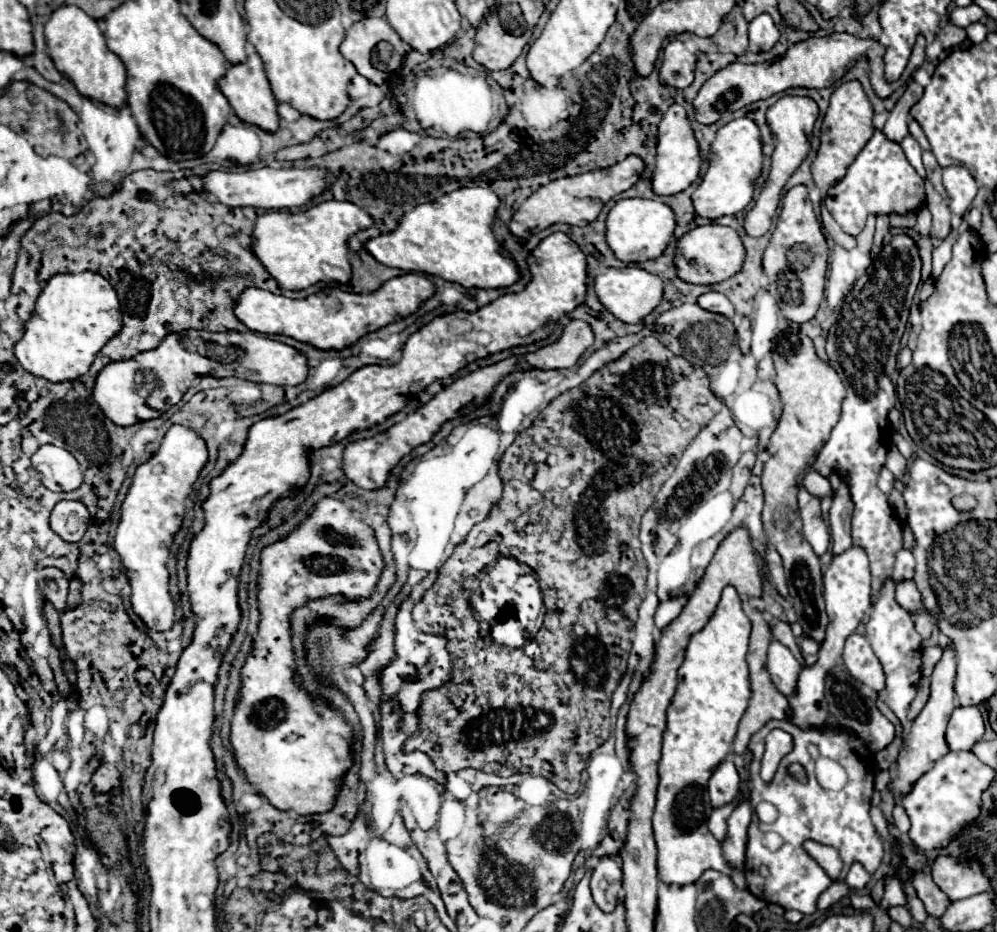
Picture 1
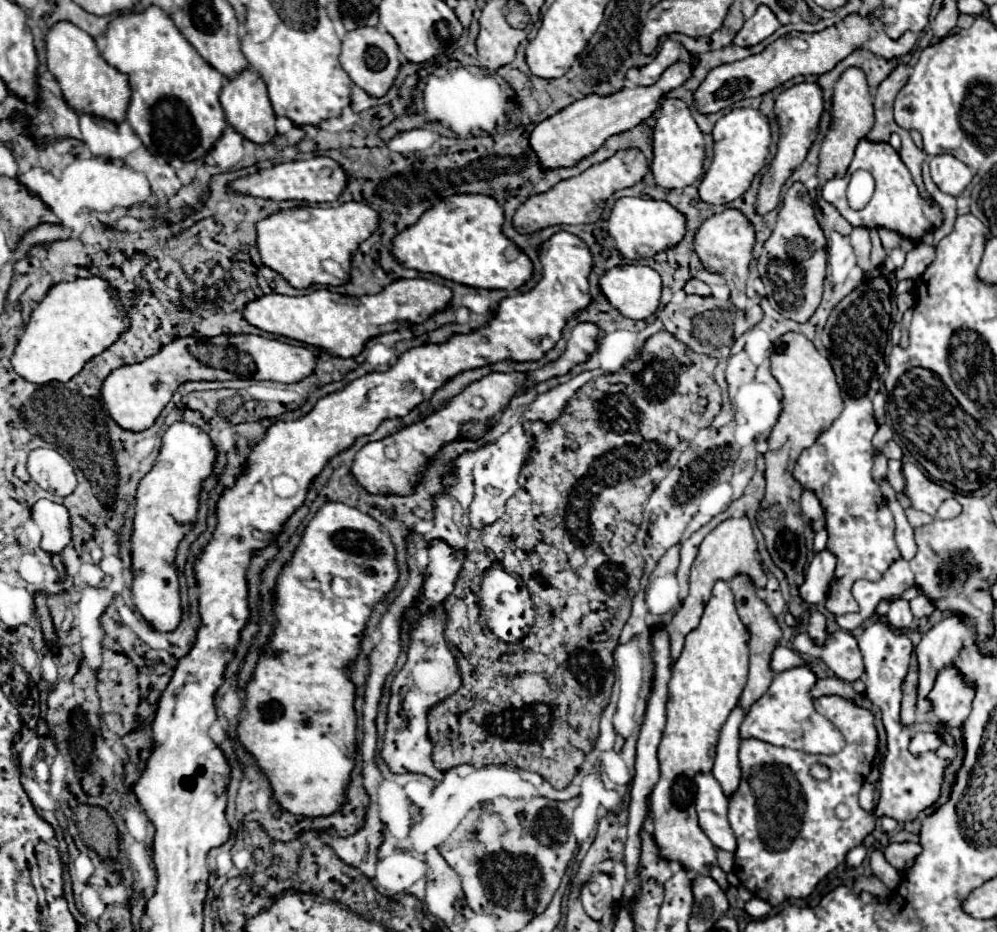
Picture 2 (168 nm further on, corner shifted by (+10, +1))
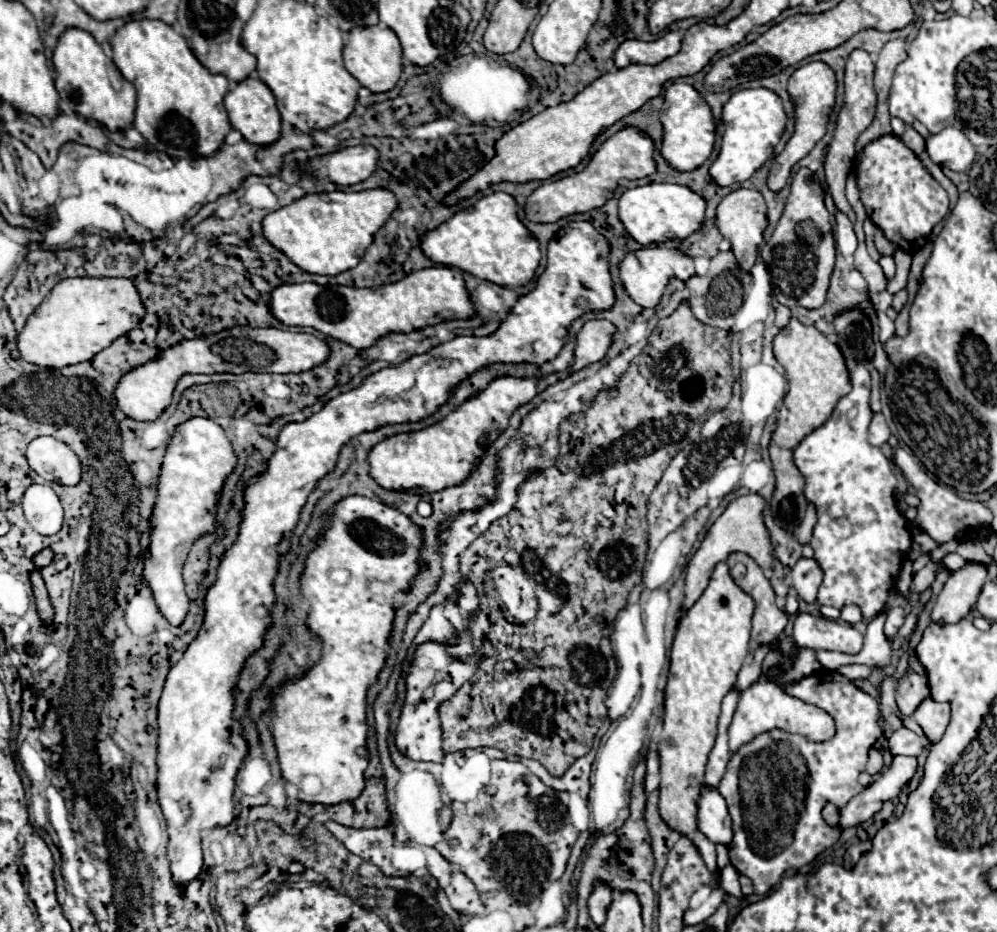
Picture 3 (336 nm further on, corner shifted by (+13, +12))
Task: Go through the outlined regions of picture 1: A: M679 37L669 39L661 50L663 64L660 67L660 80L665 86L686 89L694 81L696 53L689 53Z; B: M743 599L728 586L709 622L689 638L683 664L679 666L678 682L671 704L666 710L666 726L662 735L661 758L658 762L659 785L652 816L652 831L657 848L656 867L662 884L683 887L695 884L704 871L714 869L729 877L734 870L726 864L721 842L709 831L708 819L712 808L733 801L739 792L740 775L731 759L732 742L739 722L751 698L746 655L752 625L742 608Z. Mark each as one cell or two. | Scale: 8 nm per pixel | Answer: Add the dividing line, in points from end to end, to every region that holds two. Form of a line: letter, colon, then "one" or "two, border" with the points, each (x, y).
A: one
B: two, border (730, 757), (728, 756), (712, 772), (707, 781), (707, 795), (710, 798), (712, 807)

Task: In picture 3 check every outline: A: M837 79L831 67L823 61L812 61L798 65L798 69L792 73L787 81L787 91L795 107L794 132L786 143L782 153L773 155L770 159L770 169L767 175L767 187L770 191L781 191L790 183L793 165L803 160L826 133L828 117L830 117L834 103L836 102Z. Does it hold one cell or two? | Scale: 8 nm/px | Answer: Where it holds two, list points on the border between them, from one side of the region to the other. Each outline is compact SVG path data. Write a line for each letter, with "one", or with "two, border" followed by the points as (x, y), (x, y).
A: one

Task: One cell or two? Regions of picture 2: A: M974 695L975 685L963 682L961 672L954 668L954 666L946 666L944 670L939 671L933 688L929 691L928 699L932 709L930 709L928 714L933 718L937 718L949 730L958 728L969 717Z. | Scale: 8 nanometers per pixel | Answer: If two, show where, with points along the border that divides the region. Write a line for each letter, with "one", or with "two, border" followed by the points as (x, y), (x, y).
A: one

